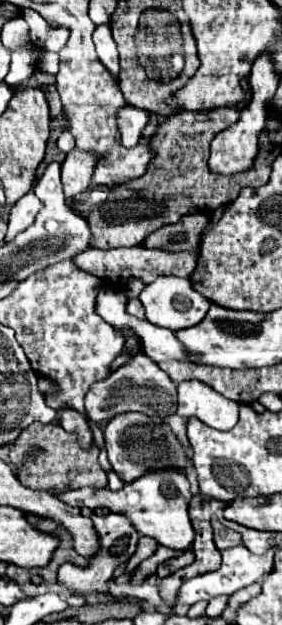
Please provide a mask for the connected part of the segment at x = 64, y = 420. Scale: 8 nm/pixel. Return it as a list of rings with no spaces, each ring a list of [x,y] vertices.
[[[60,409],[60,413],[56,413],[56,421],[70,433],[78,435],[78,441],[84,449],[92,447],[92,429],[88,425],[88,417],[84,417],[84,413],[78,413],[76,409]]]

